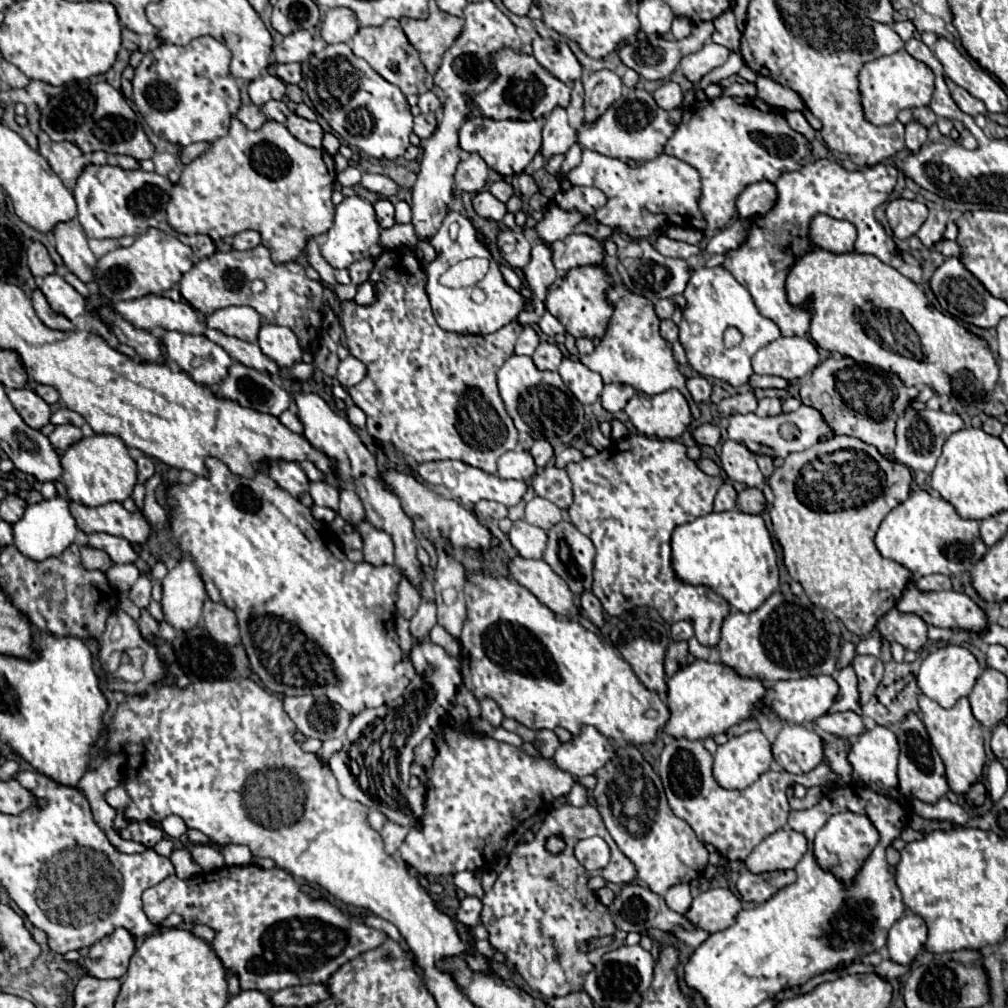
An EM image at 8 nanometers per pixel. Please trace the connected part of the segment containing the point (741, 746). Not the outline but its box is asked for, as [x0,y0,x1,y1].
[712,731,774,789]

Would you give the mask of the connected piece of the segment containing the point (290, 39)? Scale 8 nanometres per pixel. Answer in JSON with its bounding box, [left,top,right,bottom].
[274,29,312,63]

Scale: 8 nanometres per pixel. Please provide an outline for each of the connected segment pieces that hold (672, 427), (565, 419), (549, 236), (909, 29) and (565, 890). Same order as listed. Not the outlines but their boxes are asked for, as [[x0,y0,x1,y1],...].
[[624,389,692,439],[496,355,584,447],[534,201,586,243],[892,21,914,41],[482,803,636,999]]

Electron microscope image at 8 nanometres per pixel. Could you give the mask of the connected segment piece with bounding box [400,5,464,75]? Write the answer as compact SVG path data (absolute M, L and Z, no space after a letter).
M432 5L428 19L416 21L402 17L400 25L412 47L420 53L420 61L426 71L434 75L442 63L444 51L452 47L454 39L460 35L464 19L444 13L436 5Z

